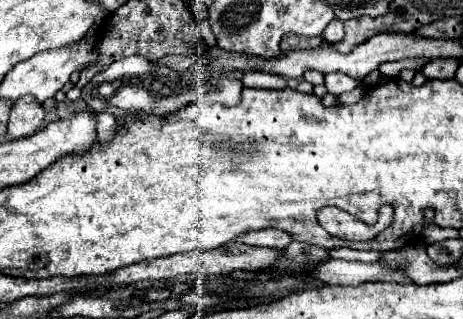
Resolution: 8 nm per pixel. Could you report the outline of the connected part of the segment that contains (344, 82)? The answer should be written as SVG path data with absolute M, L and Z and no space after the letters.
M326 73L324 75L324 85L326 85L328 93L340 95L340 93L352 91L358 85L358 81L354 81L352 77L348 77L344 73Z

